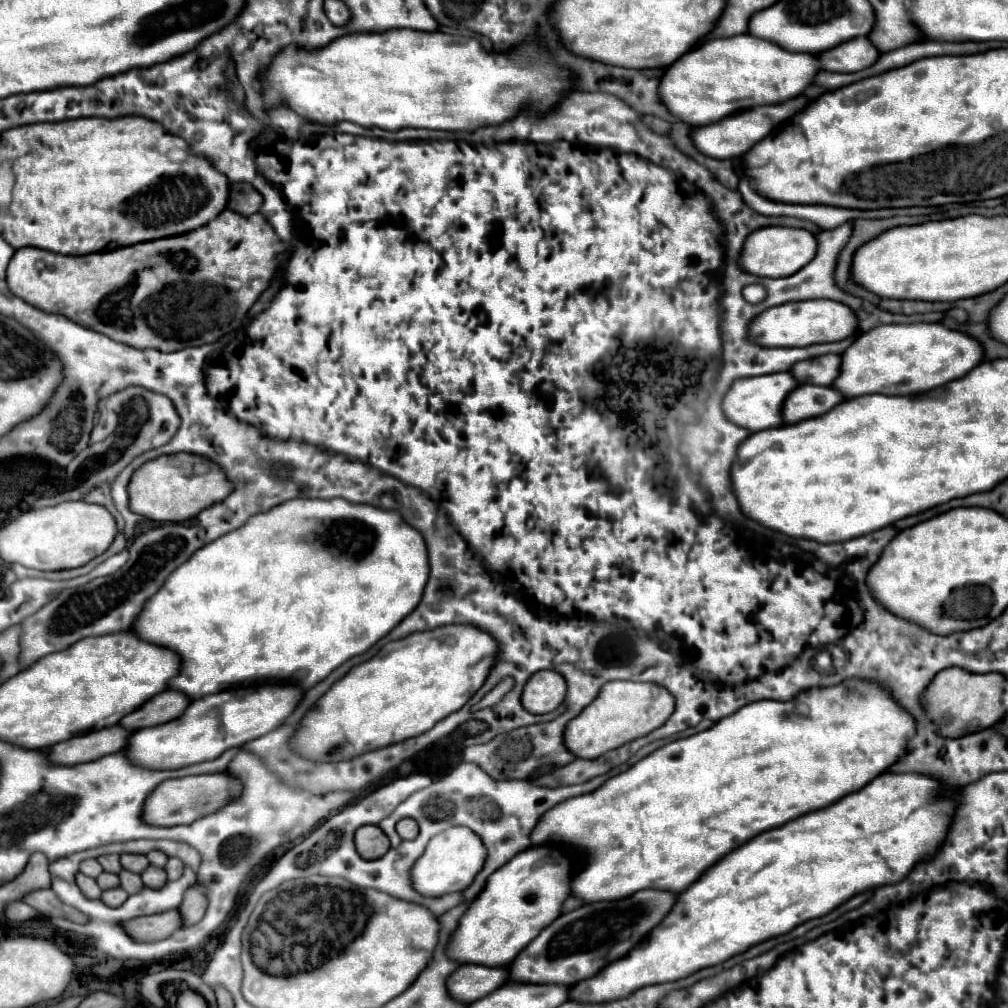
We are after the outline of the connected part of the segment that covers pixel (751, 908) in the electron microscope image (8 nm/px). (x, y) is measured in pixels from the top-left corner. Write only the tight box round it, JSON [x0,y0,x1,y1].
[568,773,954,1003]

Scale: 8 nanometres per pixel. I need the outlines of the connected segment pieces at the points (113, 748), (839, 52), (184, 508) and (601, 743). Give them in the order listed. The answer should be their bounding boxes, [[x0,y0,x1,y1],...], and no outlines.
[[48,725,130,765],[816,37,878,73],[128,455,232,521],[564,681,674,759]]

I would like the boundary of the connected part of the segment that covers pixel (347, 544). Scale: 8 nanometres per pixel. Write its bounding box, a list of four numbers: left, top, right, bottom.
[132,499,428,699]

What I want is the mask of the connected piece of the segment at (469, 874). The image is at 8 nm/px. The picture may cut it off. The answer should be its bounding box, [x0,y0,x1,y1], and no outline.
[410,827,486,897]

